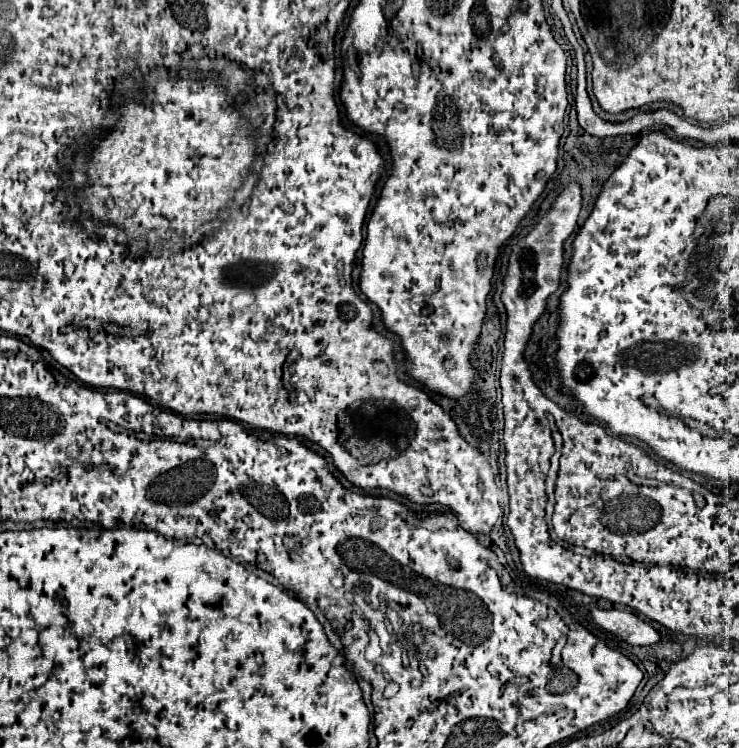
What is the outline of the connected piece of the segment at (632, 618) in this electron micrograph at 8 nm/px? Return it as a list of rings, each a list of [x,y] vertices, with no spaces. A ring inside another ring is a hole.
[[[592,609],[592,619],[630,645],[654,645],[660,633],[628,609]]]

